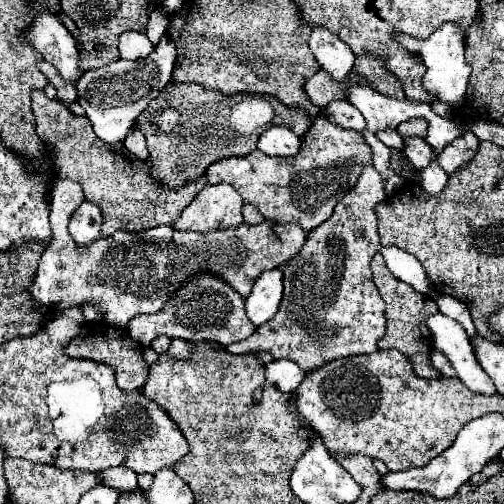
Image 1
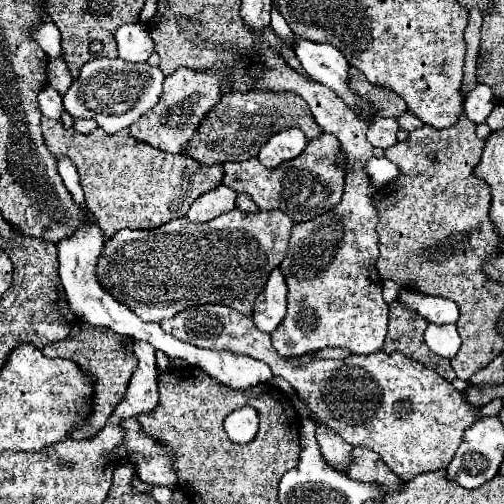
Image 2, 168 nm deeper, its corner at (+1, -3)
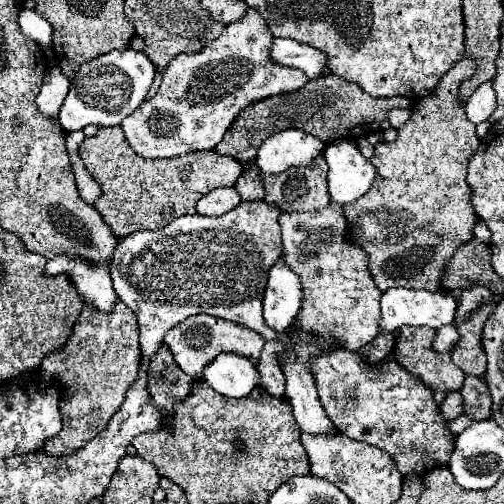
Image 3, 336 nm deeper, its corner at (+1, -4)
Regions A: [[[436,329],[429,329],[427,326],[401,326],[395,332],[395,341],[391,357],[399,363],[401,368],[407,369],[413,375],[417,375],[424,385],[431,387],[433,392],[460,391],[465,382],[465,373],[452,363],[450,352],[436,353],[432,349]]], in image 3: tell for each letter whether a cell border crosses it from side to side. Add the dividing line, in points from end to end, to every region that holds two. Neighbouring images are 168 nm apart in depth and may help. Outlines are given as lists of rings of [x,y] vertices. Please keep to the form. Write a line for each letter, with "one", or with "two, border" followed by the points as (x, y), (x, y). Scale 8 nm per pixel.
A: one

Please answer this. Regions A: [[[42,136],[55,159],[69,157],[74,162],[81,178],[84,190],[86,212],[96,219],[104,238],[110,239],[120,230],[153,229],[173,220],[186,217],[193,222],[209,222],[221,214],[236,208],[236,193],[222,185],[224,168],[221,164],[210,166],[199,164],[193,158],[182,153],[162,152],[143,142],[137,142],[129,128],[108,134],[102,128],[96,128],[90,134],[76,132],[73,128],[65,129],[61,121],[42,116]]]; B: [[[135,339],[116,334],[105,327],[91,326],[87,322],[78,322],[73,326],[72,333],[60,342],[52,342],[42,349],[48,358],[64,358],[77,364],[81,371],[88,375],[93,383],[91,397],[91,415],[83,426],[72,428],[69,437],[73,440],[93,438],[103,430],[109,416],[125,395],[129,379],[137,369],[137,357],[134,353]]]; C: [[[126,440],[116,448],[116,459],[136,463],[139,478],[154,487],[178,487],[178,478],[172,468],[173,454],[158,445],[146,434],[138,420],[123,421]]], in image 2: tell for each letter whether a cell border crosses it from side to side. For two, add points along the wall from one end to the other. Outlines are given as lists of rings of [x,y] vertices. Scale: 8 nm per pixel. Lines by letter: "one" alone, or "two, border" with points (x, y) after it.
A: two, border (221, 185), (217, 185), (199, 195), (188, 207), (186, 216)
B: one
C: one

